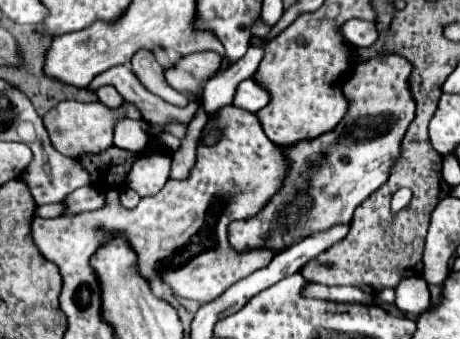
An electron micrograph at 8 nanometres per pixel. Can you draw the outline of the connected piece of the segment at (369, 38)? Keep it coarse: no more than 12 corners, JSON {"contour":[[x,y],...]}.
{"contour":[[350,19],[340,27],[351,45],[368,47],[376,41],[372,21]]}

